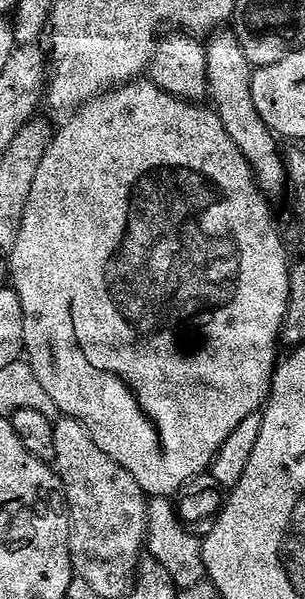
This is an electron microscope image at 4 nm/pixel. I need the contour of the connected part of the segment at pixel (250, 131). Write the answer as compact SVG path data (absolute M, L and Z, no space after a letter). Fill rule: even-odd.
M222 27L210 34L204 42L207 55L207 79L209 80L208 98L213 99L212 108L219 115L227 135L239 147L243 159L253 169L253 179L262 193L286 192L286 158L281 151L278 138L273 130L263 123L259 111L255 111L255 99L251 99L251 79L253 69L247 55L243 55L243 47L239 47L239 39L232 28Z

